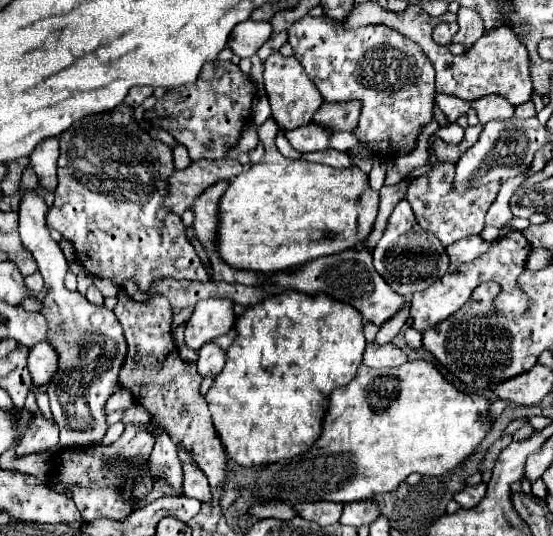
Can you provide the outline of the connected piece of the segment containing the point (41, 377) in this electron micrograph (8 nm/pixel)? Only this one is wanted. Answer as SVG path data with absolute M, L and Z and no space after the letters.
M50 342L36 344L28 354L28 370L34 386L48 386L58 372L58 352Z

